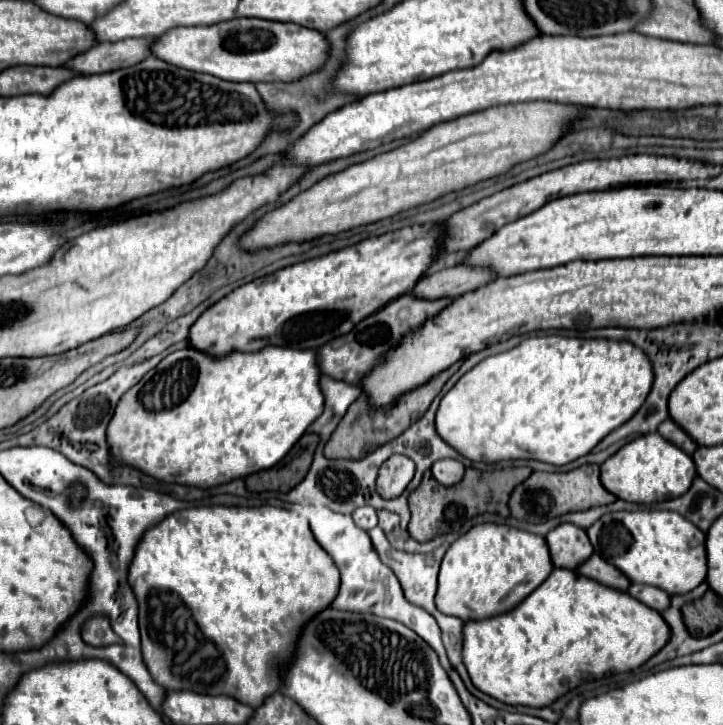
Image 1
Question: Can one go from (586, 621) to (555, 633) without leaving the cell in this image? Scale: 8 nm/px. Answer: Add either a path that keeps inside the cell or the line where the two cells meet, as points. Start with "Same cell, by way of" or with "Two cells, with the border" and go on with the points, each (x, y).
Same cell, by way of (585, 621), (572, 630)

